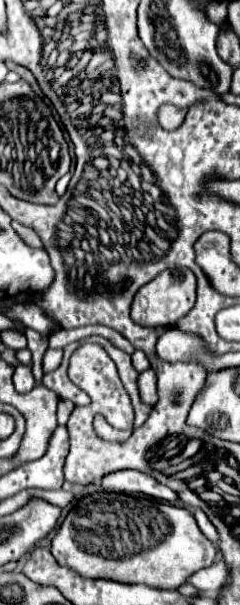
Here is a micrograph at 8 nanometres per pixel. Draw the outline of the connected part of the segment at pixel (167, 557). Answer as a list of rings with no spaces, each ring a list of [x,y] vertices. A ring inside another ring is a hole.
[[[97,491],[79,499],[67,513],[51,541],[51,553],[59,565],[69,567],[83,577],[143,583],[155,589],[177,589],[189,579],[189,575],[209,565],[209,545],[213,563],[213,543],[209,543],[193,515],[183,507],[147,495]],[[141,519],[145,519],[145,549],[139,525]]]

